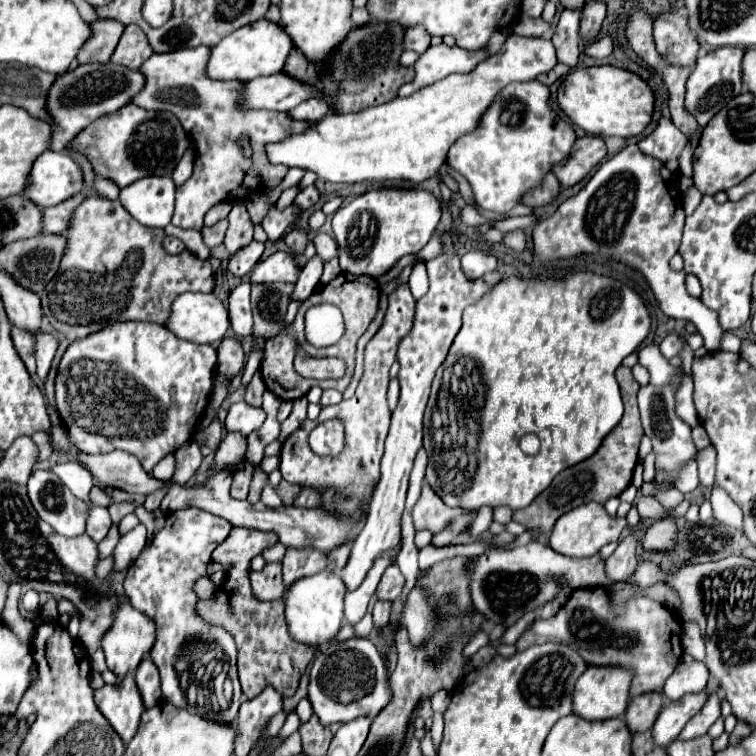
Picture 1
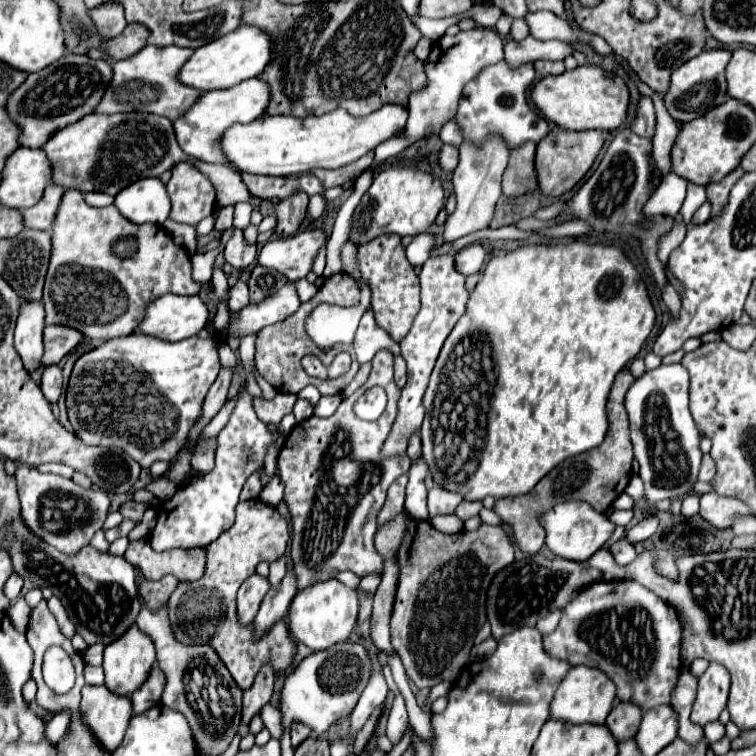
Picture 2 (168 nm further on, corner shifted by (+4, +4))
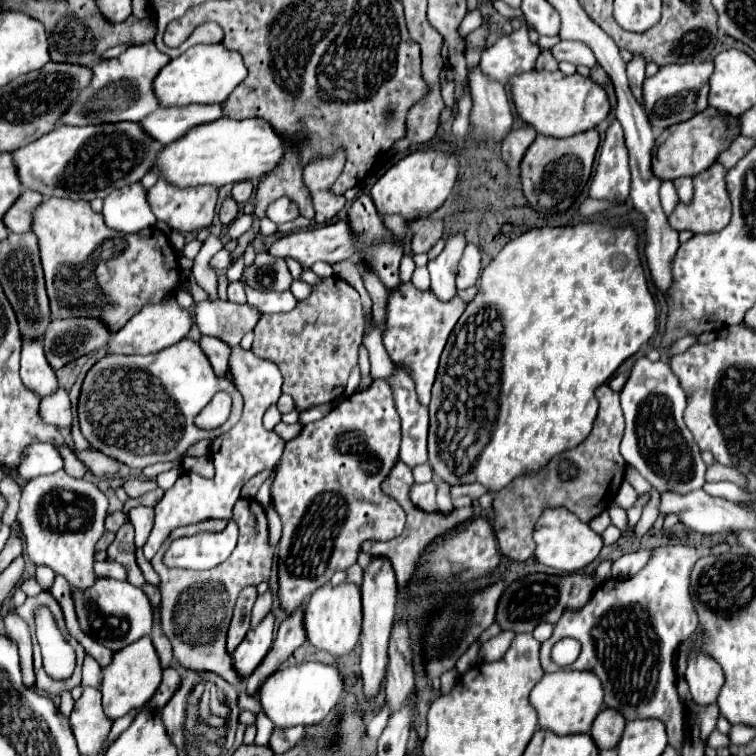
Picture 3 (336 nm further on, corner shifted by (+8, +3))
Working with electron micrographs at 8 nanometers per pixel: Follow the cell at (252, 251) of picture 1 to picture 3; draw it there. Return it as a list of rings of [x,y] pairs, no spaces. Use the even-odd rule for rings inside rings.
[[[220,250],[220,252],[214,254],[212,260],[210,260],[210,268],[212,268],[212,270],[224,270],[224,268],[228,268],[228,266],[230,266],[230,252],[228,252],[228,250]]]

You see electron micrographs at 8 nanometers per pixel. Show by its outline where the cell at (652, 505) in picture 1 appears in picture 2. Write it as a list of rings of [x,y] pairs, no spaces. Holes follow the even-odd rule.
[[[649,517],[642,520],[628,530],[628,540],[634,544],[650,538],[657,531],[658,524],[656,517]]]

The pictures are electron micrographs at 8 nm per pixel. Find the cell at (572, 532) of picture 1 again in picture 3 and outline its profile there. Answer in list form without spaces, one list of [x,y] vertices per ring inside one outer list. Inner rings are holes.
[[[550,508],[542,512],[534,528],[534,542],[536,542],[534,558],[540,564],[556,568],[558,572],[564,572],[564,574],[580,572],[584,566],[594,562],[594,558],[600,554],[604,546],[600,534],[592,532],[588,524],[580,522],[580,518],[576,518],[576,514],[568,512],[566,508],[554,508],[554,510]]]

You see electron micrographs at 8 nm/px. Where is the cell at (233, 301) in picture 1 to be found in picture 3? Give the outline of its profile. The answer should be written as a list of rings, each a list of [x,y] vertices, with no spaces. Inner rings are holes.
[[[230,282],[230,286],[228,286],[228,300],[236,302],[236,304],[244,304],[246,302],[244,286],[240,282]]]

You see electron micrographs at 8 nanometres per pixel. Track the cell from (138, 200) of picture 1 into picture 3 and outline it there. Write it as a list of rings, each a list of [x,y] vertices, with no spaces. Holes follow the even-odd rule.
[[[140,184],[112,190],[112,194],[104,198],[102,216],[108,228],[126,234],[156,224],[155,216],[146,200],[146,190]]]

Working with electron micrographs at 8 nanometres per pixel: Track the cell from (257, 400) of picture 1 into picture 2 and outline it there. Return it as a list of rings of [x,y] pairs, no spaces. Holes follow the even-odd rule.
[[[278,393],[272,401],[254,397],[254,409],[262,421],[272,421],[278,425],[280,419],[292,411],[296,399],[298,399],[296,395],[284,395],[284,393]]]

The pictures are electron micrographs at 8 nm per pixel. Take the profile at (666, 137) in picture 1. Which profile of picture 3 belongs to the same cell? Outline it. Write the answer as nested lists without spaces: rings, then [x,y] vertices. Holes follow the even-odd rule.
[[[632,56],[632,60],[628,62],[628,80],[630,80],[630,90],[632,90],[632,94],[638,98],[640,104],[642,104],[644,68],[646,68],[646,62],[644,62],[642,56]]]

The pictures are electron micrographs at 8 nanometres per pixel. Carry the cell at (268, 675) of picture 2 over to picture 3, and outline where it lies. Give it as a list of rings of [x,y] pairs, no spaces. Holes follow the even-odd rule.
[[[300,606],[300,610],[294,610],[282,624],[278,630],[278,636],[272,644],[272,650],[266,654],[266,658],[262,660],[262,664],[256,668],[256,672],[248,678],[248,692],[254,694],[260,684],[282,664],[286,662],[292,652],[302,646],[306,642],[306,634],[304,634],[304,606]]]

